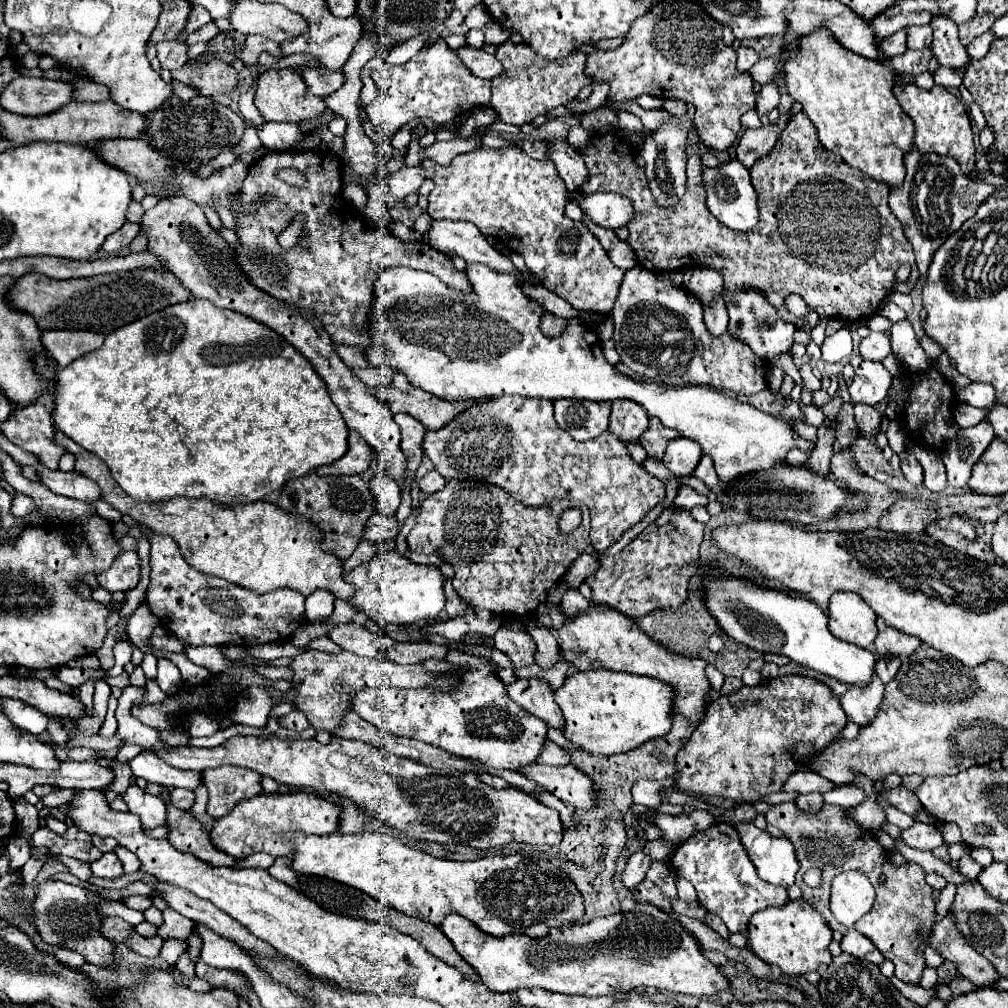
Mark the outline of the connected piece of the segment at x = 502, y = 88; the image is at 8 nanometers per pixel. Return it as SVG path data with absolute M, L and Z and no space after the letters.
M511 40L497 46L497 60L503 64L503 72L491 80L491 108L497 110L497 116L507 124L531 122L535 116L547 114L549 110L563 106L579 94L579 90L591 80L583 74L585 54L569 54L561 60L541 58L527 44L513 44Z

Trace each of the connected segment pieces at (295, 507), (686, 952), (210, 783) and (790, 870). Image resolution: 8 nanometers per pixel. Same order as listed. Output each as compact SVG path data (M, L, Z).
M311 472L303 478L289 480L277 496L277 504L283 510L297 512L301 516L307 516L313 524L319 524L325 532L323 548L327 548L341 560L353 554L359 544L359 532L363 532L365 522L375 514L375 498L371 496L369 486L361 480L359 474L319 476Z
M637 902L633 912L551 930L549 936L539 940L525 934L495 938L463 916L447 916L439 928L491 992L515 992L537 986L569 996L613 996L617 990L655 986L657 990L677 994L713 996L729 988L727 978L703 956L687 930L651 904Z
M217 766L201 772L203 784L209 792L207 814L213 818L227 816L241 800L263 792L261 774L239 766Z
M739 822L735 830L761 880L775 886L791 886L795 882L799 864L789 840L775 838L767 830L755 828L751 822Z

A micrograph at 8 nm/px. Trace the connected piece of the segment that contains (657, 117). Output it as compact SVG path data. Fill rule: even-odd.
M607 101L605 105L612 110L625 110L636 115L641 120L645 128L650 131L657 129L661 124L673 118L673 115L668 113L666 110L645 110L638 106L635 102L620 104Z

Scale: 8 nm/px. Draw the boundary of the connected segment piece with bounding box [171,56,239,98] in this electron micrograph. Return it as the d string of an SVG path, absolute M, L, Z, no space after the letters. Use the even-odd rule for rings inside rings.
M207 56L207 60L203 60L203 64L197 70L193 70L189 62L191 60L187 60L185 66L171 70L171 74L175 80L197 88L201 92L201 96L215 98L219 94L235 90L239 84L235 68L225 64L223 60Z

